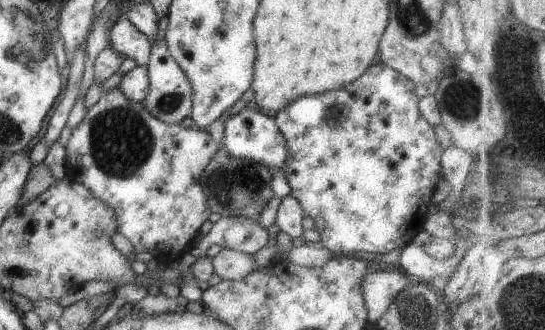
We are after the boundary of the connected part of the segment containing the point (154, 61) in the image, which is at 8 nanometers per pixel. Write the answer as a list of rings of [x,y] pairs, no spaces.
[[[167,16],[159,18],[157,22],[158,32],[151,42],[149,59],[145,64],[149,80],[148,94],[141,103],[146,110],[158,120],[168,124],[179,123],[183,118],[189,116],[191,111],[192,89],[184,71],[177,65],[177,62],[170,56],[165,43],[164,32],[168,24]]]

